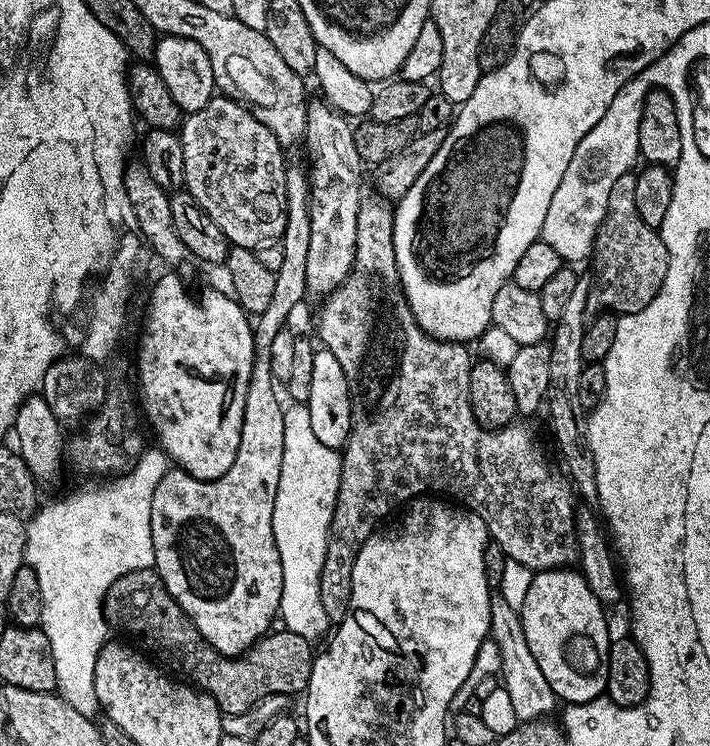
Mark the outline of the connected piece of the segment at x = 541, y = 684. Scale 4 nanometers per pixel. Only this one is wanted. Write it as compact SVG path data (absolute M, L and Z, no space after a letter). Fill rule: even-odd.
M499 594L491 597L490 638L498 646L500 655L499 675L502 677L502 686L506 694L510 694L514 714L518 714L521 722L526 720L539 720L553 715L552 711L558 707L554 690L550 690L550 682L546 682L546 674L534 662L534 654L530 654L530 646L526 646L526 634L522 630L519 612L510 610ZM504 676L504 680L503 680Z

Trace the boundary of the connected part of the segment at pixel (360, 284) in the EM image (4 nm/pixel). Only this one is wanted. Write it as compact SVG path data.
M379 194L361 195L360 209L358 210L358 236L356 249L354 250L354 262L350 274L334 291L323 297L320 313L316 316L316 332L320 335L320 344L342 366L342 374L346 374L346 382L350 390L350 434L342 449L340 458L340 485L338 486L338 498L334 506L334 518L330 522L330 534L326 542L326 558L322 561L322 578L318 578L318 591L322 597L322 606L326 610L326 618L329 625L341 624L350 610L350 594L354 590L354 562L358 562L358 550L362 550L365 542L377 531L379 522L383 516L388 516L396 507L399 509L405 502L413 498L423 497L425 494L443 494L451 498L457 505L466 507L482 522L486 522L488 535L495 543L504 547L505 557L514 562L522 562L522 566L531 568L533 573L545 572L547 568L567 568L577 563L576 555L576 513L577 505L572 505L574 488L569 477L559 467L552 468L544 448L536 444L532 432L521 422L507 424L505 428L483 428L474 418L468 391L470 390L470 370L472 369L473 357L468 357L468 352L463 343L454 340L439 340L430 334L426 334L414 318L410 306L404 297L404 291L400 285L398 266L394 258L394 222L392 221L393 205Z

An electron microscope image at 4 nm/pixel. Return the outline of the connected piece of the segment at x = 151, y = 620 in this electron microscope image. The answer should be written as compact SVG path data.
M155 567L122 574L106 594L104 618L113 629L121 628L140 640L141 649L157 652L169 664L169 669L181 668L199 691L210 693L224 716L242 714L262 698L274 694L295 697L295 692L303 693L310 682L314 651L302 634L272 630L243 656L223 656L202 638L194 622L166 590Z

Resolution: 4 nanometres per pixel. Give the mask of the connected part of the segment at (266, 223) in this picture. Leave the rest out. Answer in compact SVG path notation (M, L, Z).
M228 94L213 95L202 110L187 113L178 129L182 142L182 162L184 163L184 188L218 222L218 230L226 234L229 245L238 248L255 249L260 244L279 241L286 226L286 174L289 165L284 164L285 149L258 122L256 113L241 101Z

